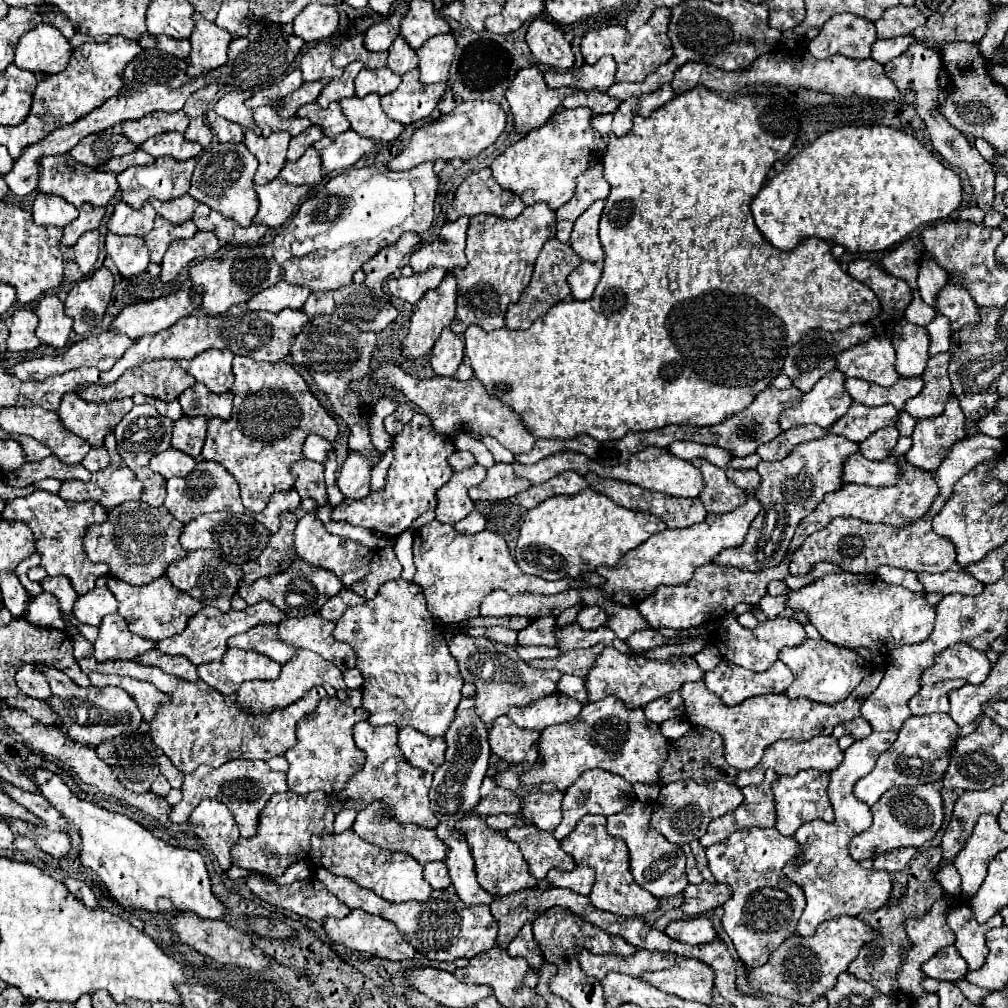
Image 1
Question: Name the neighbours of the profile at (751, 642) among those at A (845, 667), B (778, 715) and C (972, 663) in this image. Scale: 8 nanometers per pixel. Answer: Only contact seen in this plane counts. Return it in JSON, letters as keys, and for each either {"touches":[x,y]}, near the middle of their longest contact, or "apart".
{"A":{"touches":[790,646]},"B":"apart","C":"apart"}

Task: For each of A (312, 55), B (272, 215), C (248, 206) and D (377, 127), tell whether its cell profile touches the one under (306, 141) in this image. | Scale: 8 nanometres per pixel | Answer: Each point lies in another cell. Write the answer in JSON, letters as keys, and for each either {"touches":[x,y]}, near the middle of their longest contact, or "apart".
{"A":"apart","B":"apart","C":"apart","D":"apart"}

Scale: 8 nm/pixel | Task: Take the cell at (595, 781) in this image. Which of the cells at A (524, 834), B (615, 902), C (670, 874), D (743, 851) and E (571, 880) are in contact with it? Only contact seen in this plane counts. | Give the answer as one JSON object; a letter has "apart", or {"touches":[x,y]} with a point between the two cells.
{"A":{"touches":[554,837]},"B":{"touches":[579,820]},"C":{"touches":[623,808]},"D":"apart","E":"apart"}

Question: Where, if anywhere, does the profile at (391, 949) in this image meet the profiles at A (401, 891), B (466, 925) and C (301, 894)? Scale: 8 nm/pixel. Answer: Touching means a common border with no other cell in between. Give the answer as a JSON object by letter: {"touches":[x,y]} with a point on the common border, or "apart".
{"A":"apart","B":{"touches":[392,924]},"C":{"touches":[336,917]}}

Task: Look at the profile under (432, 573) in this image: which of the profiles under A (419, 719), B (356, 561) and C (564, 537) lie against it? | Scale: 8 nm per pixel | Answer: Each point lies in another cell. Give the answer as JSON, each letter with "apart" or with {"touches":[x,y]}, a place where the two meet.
{"A":{"touches":[426,604]},"B":"apart","C":{"touches":[536,575]}}

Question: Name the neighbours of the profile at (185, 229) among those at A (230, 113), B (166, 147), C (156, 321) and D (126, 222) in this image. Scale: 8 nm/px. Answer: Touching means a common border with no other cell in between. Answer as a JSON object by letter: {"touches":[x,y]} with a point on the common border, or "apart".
{"A":"apart","B":"apart","C":"apart","D":{"touches":[152,227]}}

